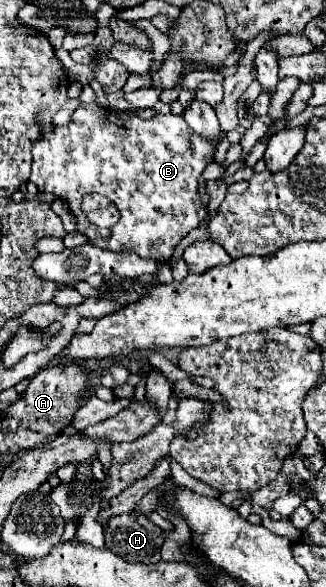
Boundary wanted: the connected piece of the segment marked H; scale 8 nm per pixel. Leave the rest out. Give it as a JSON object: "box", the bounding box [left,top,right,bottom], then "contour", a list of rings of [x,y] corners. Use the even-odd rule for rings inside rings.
{"box":[105,512,163,564],"contour":[[[129,512],[113,516],[105,526],[105,548],[125,558],[127,562],[141,564],[159,562],[161,544],[163,530],[155,526],[145,514]]]}

